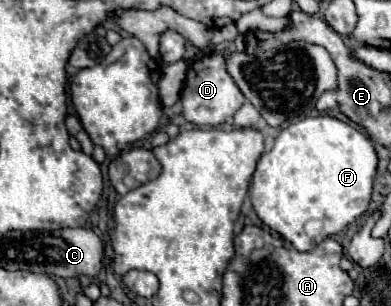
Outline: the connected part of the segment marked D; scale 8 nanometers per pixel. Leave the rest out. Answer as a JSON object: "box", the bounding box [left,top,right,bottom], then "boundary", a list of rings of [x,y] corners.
{"box":[182,52,244,126],"boundary":[[[218,52],[204,56],[202,60],[196,60],[194,64],[190,64],[188,72],[186,72],[186,84],[182,90],[182,114],[188,122],[196,124],[196,126],[220,126],[224,124],[224,120],[232,114],[236,114],[236,110],[244,104],[244,94],[240,92],[240,88],[234,84],[234,80],[228,76],[226,68],[224,68],[224,56]]]}

